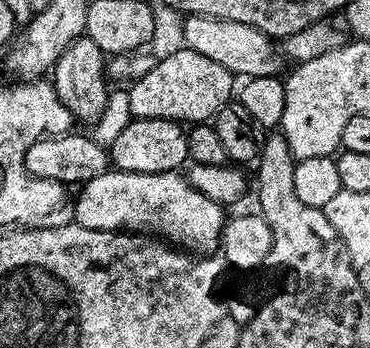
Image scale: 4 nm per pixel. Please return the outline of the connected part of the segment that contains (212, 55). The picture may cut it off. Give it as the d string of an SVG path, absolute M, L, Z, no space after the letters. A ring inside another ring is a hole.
M187 16L183 21L186 21L182 25L185 48L220 63L220 67L228 67L228 71L239 78L273 77L283 72L284 61L275 42L256 27L248 27L248 23L232 23L232 19L215 17Z

